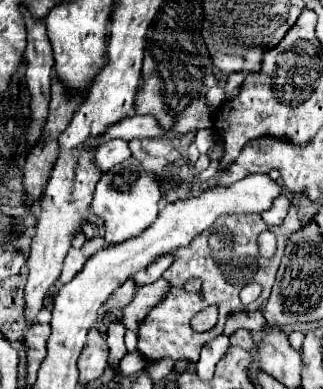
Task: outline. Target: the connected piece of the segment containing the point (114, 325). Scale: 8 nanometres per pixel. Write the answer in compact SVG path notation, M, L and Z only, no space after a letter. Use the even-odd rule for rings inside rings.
M112 320L108 324L108 330L106 330L106 342L108 342L108 348L110 348L110 358L108 358L108 364L118 368L118 362L122 360L122 356L126 354L126 346L124 346L124 334L126 334L126 328L120 320Z

